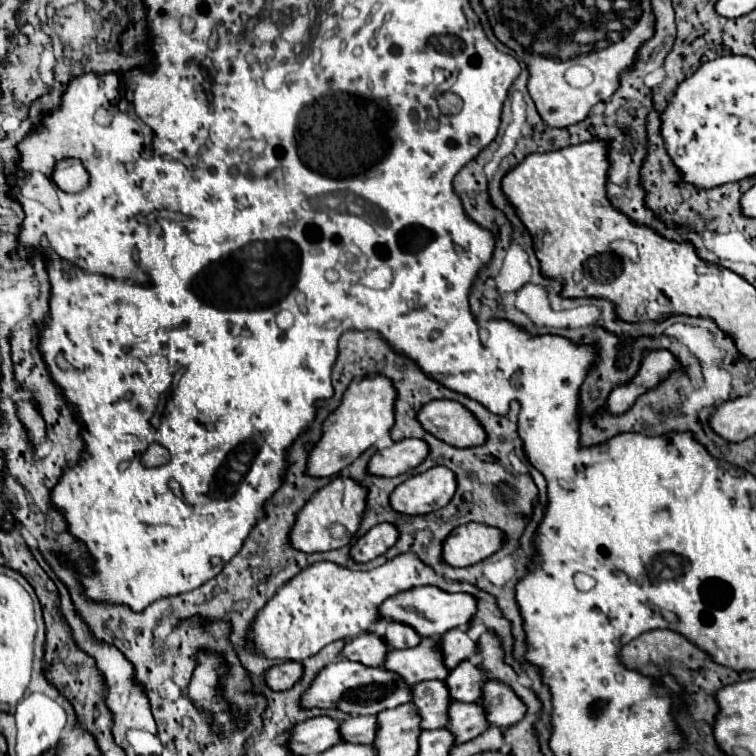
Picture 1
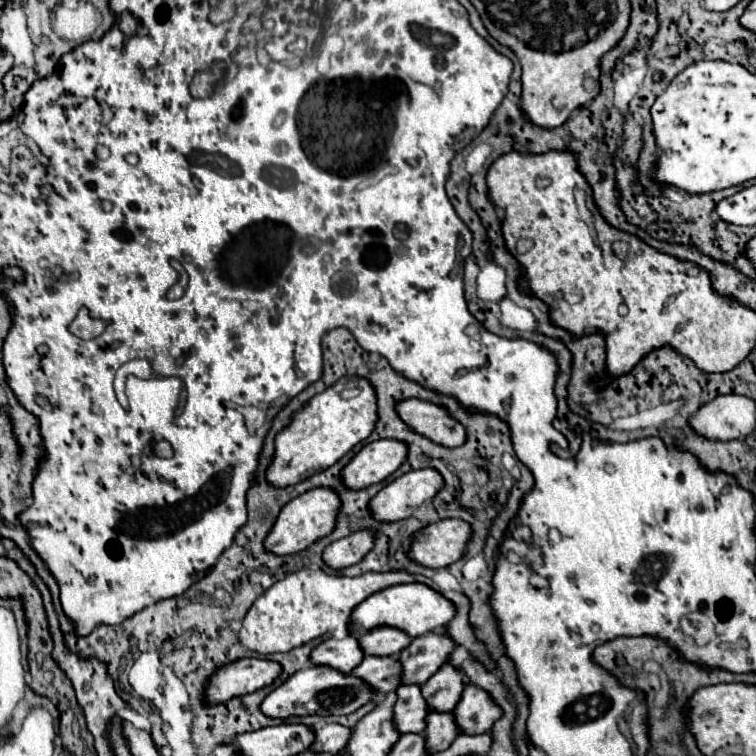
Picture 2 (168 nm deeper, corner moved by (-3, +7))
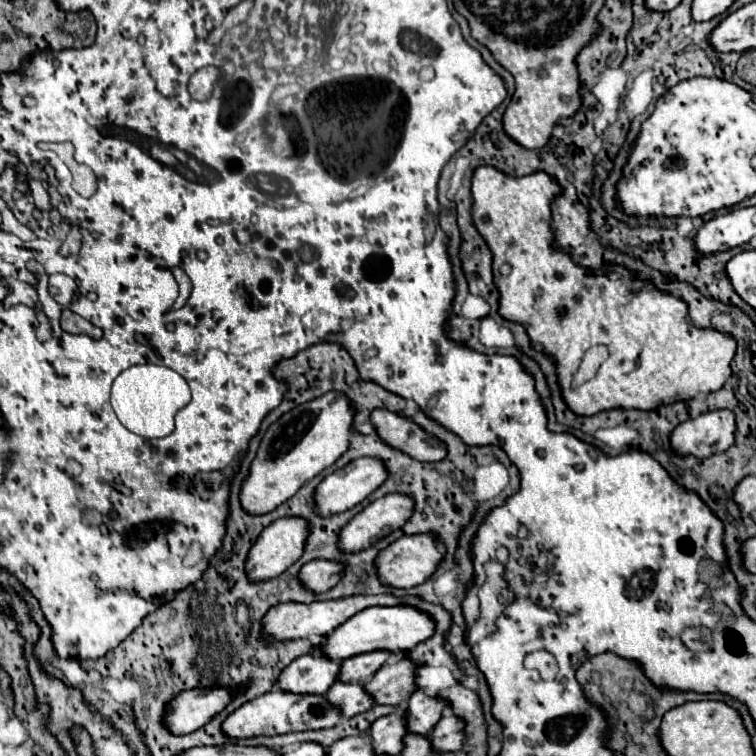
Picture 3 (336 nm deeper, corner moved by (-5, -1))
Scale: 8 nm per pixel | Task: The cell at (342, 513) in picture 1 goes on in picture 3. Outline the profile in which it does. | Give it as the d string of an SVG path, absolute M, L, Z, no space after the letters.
M289 517L289 519L273 521L269 527L263 529L263 533L257 537L251 551L247 553L247 561L245 561L247 579L251 579L251 583L259 583L259 581L279 577L287 567L291 567L301 557L307 535L309 535L307 521L301 517Z

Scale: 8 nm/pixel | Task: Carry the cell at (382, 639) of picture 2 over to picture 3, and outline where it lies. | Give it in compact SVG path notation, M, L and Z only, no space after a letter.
M371 651L363 655L355 655L343 661L343 675L339 675L339 681L343 683L367 683L371 675L387 661L391 653L389 651Z

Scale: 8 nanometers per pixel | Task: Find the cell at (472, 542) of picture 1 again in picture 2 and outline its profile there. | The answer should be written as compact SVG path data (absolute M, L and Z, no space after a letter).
M441 519L413 535L409 557L425 567L449 567L465 555L473 529L463 519Z

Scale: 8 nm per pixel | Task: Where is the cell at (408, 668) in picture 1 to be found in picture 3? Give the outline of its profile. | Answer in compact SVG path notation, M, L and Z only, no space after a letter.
M337 681L329 687L329 691L325 693L325 699L327 699L327 703L331 703L331 707L339 707L339 711L343 711L345 719L359 715L375 705L371 695L367 695L363 685L359 685L359 683Z

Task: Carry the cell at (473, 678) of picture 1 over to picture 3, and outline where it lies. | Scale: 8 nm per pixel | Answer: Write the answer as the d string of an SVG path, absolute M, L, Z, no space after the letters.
M415 691L407 705L407 731L417 735L429 735L431 727L441 719L441 711L447 703L439 697L427 697L423 691Z

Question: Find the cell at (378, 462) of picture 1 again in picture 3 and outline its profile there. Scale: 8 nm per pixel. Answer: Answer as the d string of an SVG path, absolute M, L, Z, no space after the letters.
M361 457L355 459L351 463L347 463L343 469L327 475L319 487L315 487L315 511L317 515L335 515L335 513L343 513L351 507L355 507L357 503L361 503L367 495L371 495L383 481L387 479L387 469L383 467L383 463L375 457Z

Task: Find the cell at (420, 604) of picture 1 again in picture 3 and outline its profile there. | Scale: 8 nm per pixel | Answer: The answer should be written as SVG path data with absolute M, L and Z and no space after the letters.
M399 605L399 607L369 607L361 613L347 619L339 625L331 635L325 637L321 643L323 655L331 655L331 659L349 659L351 655L361 655L367 651L409 651L417 643L429 639L433 635L435 623L427 613L421 613L413 607Z

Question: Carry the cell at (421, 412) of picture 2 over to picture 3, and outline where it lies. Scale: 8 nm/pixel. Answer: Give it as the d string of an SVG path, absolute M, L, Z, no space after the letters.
M375 409L371 411L369 421L389 447L403 451L417 461L441 461L447 455L445 445L437 437L425 433L407 417L401 417L387 409Z

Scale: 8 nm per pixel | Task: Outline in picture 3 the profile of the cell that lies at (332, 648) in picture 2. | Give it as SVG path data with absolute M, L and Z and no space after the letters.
M315 651L315 653L303 655L303 657L295 659L291 665L287 665L283 669L283 675L279 675L279 679L277 679L277 687L281 691L295 693L295 695L323 695L337 681L337 675L339 675L339 663L329 661L325 655Z

